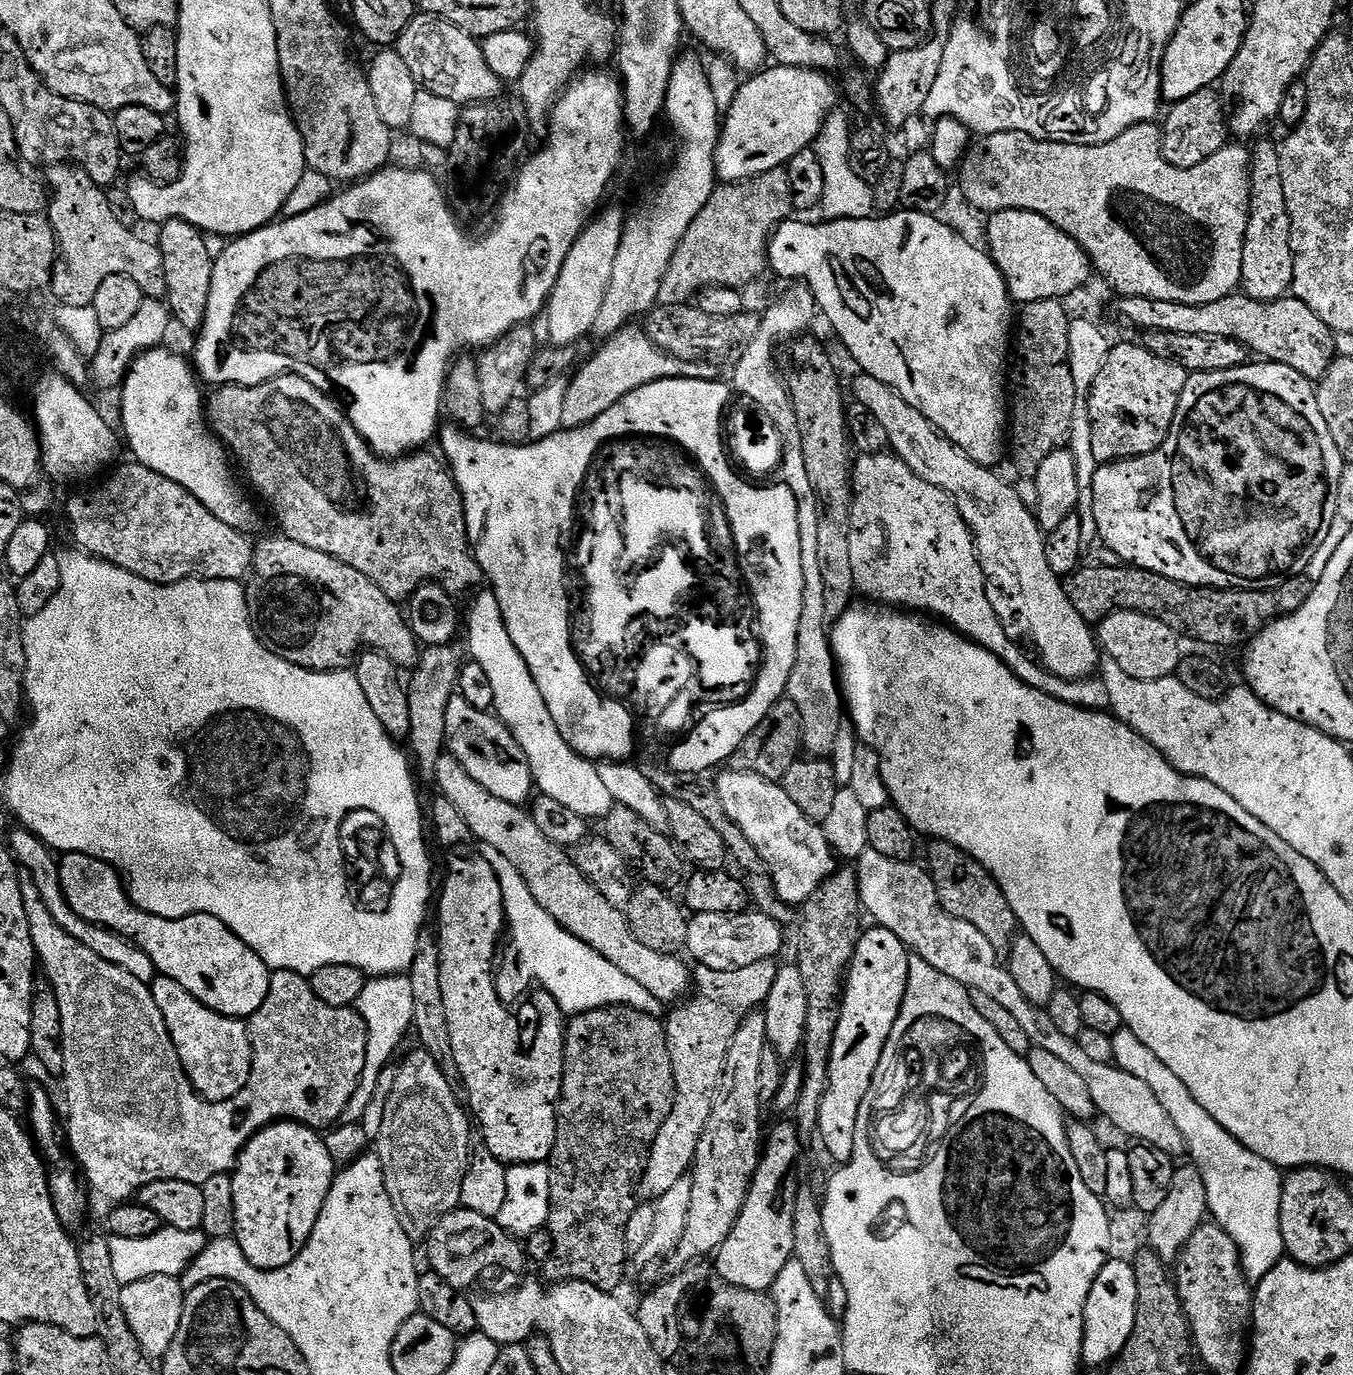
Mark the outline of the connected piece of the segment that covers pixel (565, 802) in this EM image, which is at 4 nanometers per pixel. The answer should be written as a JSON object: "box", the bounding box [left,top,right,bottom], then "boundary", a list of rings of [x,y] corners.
{"box":[466,590,614,822],"boundary":[[[484,590],[473,604],[472,614],[466,618],[466,632],[467,628],[467,651],[471,659],[472,656],[476,659],[477,666],[488,679],[488,688],[492,691],[491,707],[495,715],[514,734],[518,746],[522,746],[532,767],[535,787],[543,795],[554,798],[554,802],[574,810],[574,814],[583,816],[589,822],[607,816],[614,805],[606,794],[602,778],[598,778],[596,764],[577,754],[566,738],[562,738],[558,726],[554,726],[554,718],[550,718],[550,710],[546,710],[542,690],[538,690],[530,674],[530,666],[526,666],[522,654],[518,654],[518,646],[514,646],[510,630],[506,630],[498,598],[491,590]]]}

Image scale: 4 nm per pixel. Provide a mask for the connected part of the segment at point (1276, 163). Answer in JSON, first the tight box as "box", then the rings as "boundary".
{"box":[1242,140,1294,300],"boundary":[[[1264,140],[1251,149],[1250,210],[1246,242],[1242,246],[1242,292],[1255,300],[1282,300],[1291,293],[1294,278],[1292,223],[1282,190],[1280,149]]]}

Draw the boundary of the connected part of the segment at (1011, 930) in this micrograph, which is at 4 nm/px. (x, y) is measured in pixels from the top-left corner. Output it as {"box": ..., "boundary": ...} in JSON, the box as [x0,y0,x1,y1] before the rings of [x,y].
{"box":[926,840,1018,950],"boundary":[[[932,840],[928,848],[926,867],[932,875],[938,898],[944,909],[954,918],[962,918],[962,922],[970,922],[998,950],[1011,948],[1012,941],[1018,935],[1018,925],[1014,910],[1010,910],[1010,902],[1006,902],[1006,894],[994,882],[994,878],[970,854],[958,850],[945,840]]]}

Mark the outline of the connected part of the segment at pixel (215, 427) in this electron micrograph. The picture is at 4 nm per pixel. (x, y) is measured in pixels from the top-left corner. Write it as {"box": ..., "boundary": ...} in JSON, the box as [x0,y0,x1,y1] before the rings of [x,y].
{"box":[206,376,482,602],"boundary":[[[279,376],[267,380],[264,384],[250,386],[249,384],[225,384],[217,387],[216,392],[206,400],[206,419],[221,444],[228,449],[231,459],[244,471],[244,476],[256,487],[256,492],[272,507],[276,515],[279,531],[287,540],[298,542],[302,546],[310,546],[310,550],[322,550],[322,554],[330,554],[330,558],[338,558],[338,562],[346,562],[346,566],[354,566],[358,574],[366,574],[370,582],[374,582],[390,599],[404,602],[417,592],[423,584],[429,582],[441,584],[453,597],[460,598],[463,592],[468,592],[476,583],[481,583],[482,573],[480,563],[470,551],[470,530],[466,526],[464,500],[460,497],[460,488],[452,479],[452,473],[446,467],[445,461],[439,455],[431,456],[428,450],[416,450],[411,454],[395,458],[381,458],[369,448],[366,441],[356,433],[356,428],[348,419],[345,409],[340,408],[328,397],[329,393],[322,388],[315,388],[306,378],[301,376]]]}

